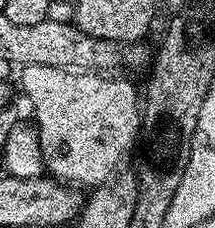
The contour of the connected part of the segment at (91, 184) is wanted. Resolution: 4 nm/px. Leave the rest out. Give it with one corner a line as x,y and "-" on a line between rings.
26,64
20,72
21,88
33,107
31,120
41,143
44,171
54,180
82,189
96,190
110,183
118,175
117,167
132,150
137,135
143,132
143,104
139,99
138,85
136,88
131,81
113,76
117,74
102,74
97,70
70,70

